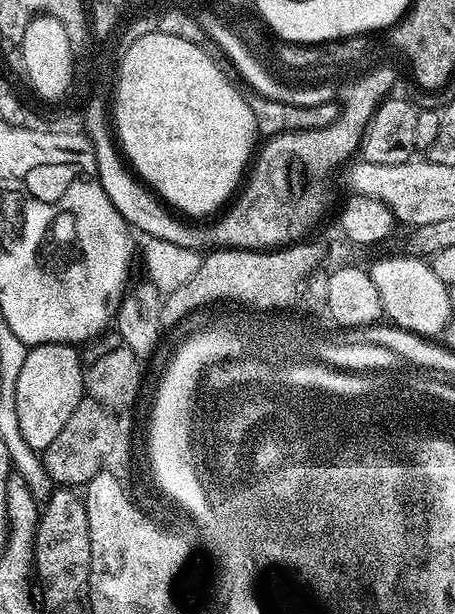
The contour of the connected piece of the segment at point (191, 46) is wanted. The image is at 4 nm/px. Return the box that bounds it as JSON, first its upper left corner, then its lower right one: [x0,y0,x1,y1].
[114,30,258,218]

